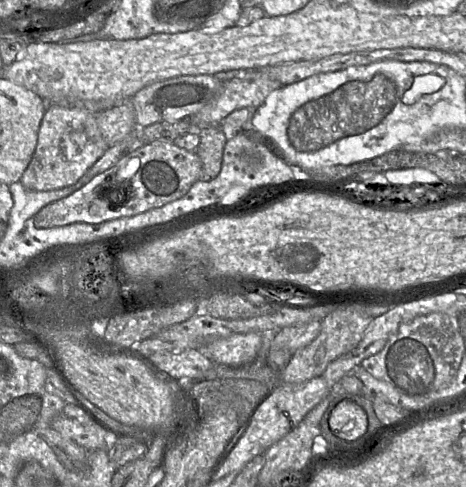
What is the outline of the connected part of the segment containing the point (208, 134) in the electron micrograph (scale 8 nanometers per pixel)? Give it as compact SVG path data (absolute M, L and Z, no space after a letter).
M219 125L202 128L199 136L196 153L202 162L203 180L211 180L220 173L227 137Z

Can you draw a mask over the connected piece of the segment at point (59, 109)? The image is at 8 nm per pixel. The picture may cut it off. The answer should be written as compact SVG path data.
M47 104L33 157L21 182L32 191L51 191L75 185L109 148L97 124L96 114L82 106Z

